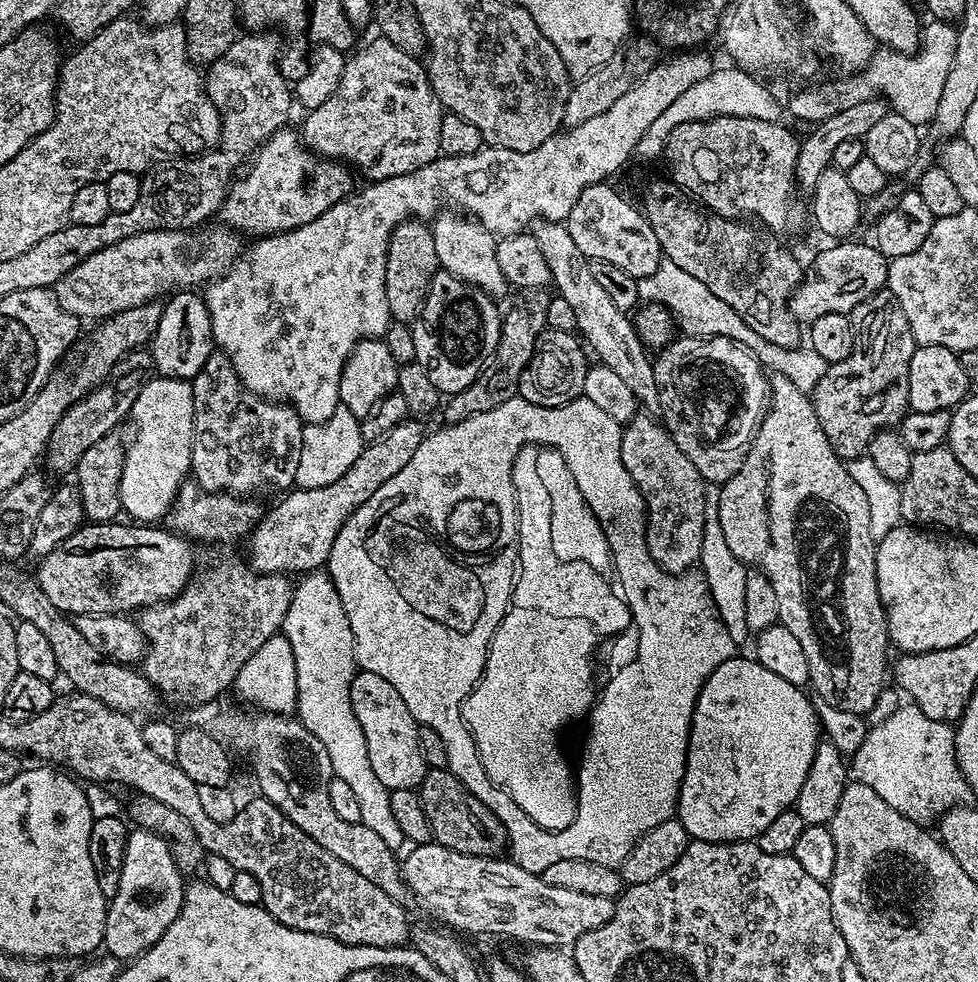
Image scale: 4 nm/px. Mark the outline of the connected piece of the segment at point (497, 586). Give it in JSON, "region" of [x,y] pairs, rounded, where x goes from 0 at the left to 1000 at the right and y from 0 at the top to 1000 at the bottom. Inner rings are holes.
{"region":[[[530,401],[526,405],[521,405],[521,409],[513,409],[513,413],[505,413],[505,418],[487,420],[481,426],[468,429],[467,432],[458,432],[453,435],[447,440],[439,439],[435,443],[434,448],[427,454],[427,459],[423,461],[423,466],[419,466],[419,470],[415,470],[415,475],[411,475],[411,479],[407,479],[407,483],[403,483],[403,487],[399,487],[399,491],[387,495],[387,499],[382,499],[378,508],[370,515],[366,515],[366,519],[362,519],[362,523],[358,523],[358,527],[350,536],[350,540],[346,540],[346,548],[342,548],[342,556],[337,560],[333,581],[346,601],[346,607],[350,609],[350,617],[354,621],[354,627],[358,629],[358,640],[364,655],[364,675],[371,683],[381,684],[388,686],[390,690],[395,690],[395,695],[399,695],[399,699],[403,699],[403,703],[407,703],[407,708],[410,709],[411,715],[415,715],[419,727],[423,727],[426,737],[440,739],[440,743],[444,743],[452,751],[452,757],[456,760],[458,785],[466,789],[468,796],[472,796],[472,800],[476,800],[476,804],[481,809],[485,809],[485,813],[489,813],[489,817],[496,819],[506,829],[509,837],[513,837],[513,841],[519,850],[518,867],[521,869],[525,880],[534,882],[534,886],[549,890],[555,890],[558,882],[563,882],[565,878],[576,878],[579,874],[599,874],[599,878],[633,882],[640,874],[640,870],[644,870],[644,866],[648,866],[648,862],[662,847],[669,845],[669,841],[691,831],[691,819],[695,815],[695,801],[701,784],[708,728],[710,727],[710,719],[714,715],[714,707],[718,703],[722,690],[726,690],[726,686],[730,686],[730,682],[734,682],[734,678],[738,678],[738,674],[742,674],[746,669],[754,667],[755,657],[739,635],[734,619],[731,617],[730,609],[727,608],[726,597],[723,596],[715,581],[704,580],[694,585],[679,582],[671,575],[669,568],[665,568],[661,556],[663,518],[658,515],[658,508],[648,491],[648,487],[644,487],[640,475],[636,475],[636,442],[638,437],[635,432],[628,430],[628,426],[620,423],[612,413],[607,413],[607,409],[594,405],[579,409],[570,415],[559,415],[558,413],[546,413],[546,409],[538,409]],[[538,452],[554,452],[558,456],[570,457],[580,470],[583,483],[595,503],[595,507],[604,509],[606,517],[609,517],[609,520],[613,522],[613,529],[618,530],[618,537],[622,539],[622,546],[626,552],[626,562],[630,563],[630,567],[626,570],[628,587],[632,592],[633,602],[642,615],[642,620],[646,623],[648,643],[654,647],[650,669],[643,676],[634,676],[631,679],[632,682],[623,690],[622,698],[619,701],[617,698],[612,702],[609,716],[603,722],[603,728],[600,730],[600,733],[602,732],[601,755],[597,758],[597,771],[593,774],[593,782],[591,778],[589,832],[587,837],[583,837],[583,841],[579,841],[579,845],[574,847],[560,847],[554,841],[544,839],[542,833],[538,833],[535,825],[526,818],[526,813],[521,813],[521,809],[517,809],[517,804],[510,802],[499,791],[493,776],[489,772],[485,752],[474,734],[476,711],[483,705],[483,700],[491,693],[491,688],[497,678],[501,654],[505,650],[505,646],[511,642],[515,626],[519,624],[519,620],[526,611],[530,571],[532,569],[532,527],[528,523],[528,500],[524,494],[524,471],[528,469],[528,463],[536,457]]]}

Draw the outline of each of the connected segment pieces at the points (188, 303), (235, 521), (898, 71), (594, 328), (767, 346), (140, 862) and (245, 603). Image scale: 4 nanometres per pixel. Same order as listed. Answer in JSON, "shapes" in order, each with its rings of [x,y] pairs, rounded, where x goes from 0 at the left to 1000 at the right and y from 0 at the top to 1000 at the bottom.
{"shapes":[[[[180,295],[167,307],[162,324],[162,336],[153,347],[153,357],[155,374],[163,382],[195,388],[196,384],[202,381],[202,377],[207,377],[211,365],[218,360],[219,347],[215,332],[215,316],[203,296]]],[[[190,491],[182,499],[170,534],[175,541],[191,546],[197,552],[210,550],[213,554],[237,554],[240,550],[248,551],[266,531],[268,517],[260,510],[258,507],[213,501],[199,491]]],[[[952,19],[942,30],[941,43],[943,49],[935,54],[915,52],[913,49],[903,47],[897,48],[895,55],[891,57],[885,68],[875,74],[866,74],[857,77],[855,81],[845,81],[834,88],[826,88],[810,97],[804,112],[810,119],[816,120],[827,126],[835,126],[851,120],[858,113],[866,112],[867,109],[874,109],[875,105],[889,103],[894,99],[902,99],[907,102],[909,109],[920,119],[938,128],[945,128],[945,125],[952,125],[958,116],[959,105],[962,104],[964,89],[967,88],[967,80],[971,75],[971,68],[974,67],[976,48],[979,46],[979,27],[966,20]]],[[[554,224],[543,233],[543,238],[550,246],[550,253],[554,255],[558,269],[562,271],[563,292],[569,293],[567,296],[575,303],[579,303],[579,308],[583,308],[587,316],[587,325],[591,328],[589,338],[599,347],[604,362],[606,364],[609,362],[608,366],[612,370],[624,373],[624,377],[630,378],[636,389],[640,389],[640,393],[648,397],[651,408],[657,414],[658,411],[663,414],[660,416],[664,421],[674,421],[675,406],[673,389],[669,389],[668,364],[652,344],[649,329],[644,325],[643,319],[632,316],[632,312],[628,312],[628,307],[607,284],[607,278],[603,276],[603,265],[599,259],[595,259],[595,255],[591,255],[587,242],[583,242],[580,227]]],[[[676,264],[673,275],[669,275],[669,279],[664,281],[653,282],[653,287],[655,307],[676,310],[678,314],[682,314],[687,319],[694,337],[700,342],[741,342],[753,346],[760,354],[767,355],[782,376],[790,375],[790,380],[808,385],[812,393],[823,397],[833,395],[840,381],[845,381],[847,370],[830,353],[801,354],[783,348],[783,344],[779,344],[779,340],[771,340],[771,336],[767,336],[767,332],[763,332],[763,328],[759,328],[756,320],[742,312],[738,303],[734,303],[721,289],[714,287],[714,283],[689,271],[689,267]]],[[[147,843],[132,846],[125,890],[121,894],[121,910],[110,918],[105,968],[124,980],[134,980],[153,967],[153,963],[157,963],[157,959],[170,951],[174,939],[182,935],[189,903],[189,889],[178,878],[178,870],[172,858]]],[[[225,570],[214,578],[206,577],[176,611],[155,615],[142,624],[141,634],[145,646],[151,652],[151,663],[145,673],[148,690],[160,700],[161,706],[172,713],[199,719],[228,710],[229,705],[241,696],[243,682],[272,654],[289,641],[292,621],[297,613],[301,595],[293,586],[271,585],[261,581],[245,570]]]]}

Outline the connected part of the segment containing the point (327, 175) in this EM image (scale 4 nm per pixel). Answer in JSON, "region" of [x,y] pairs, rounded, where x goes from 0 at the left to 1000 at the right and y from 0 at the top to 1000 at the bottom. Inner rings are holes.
{"region":[[[294,128],[287,130],[273,145],[267,147],[253,168],[254,176],[246,183],[245,180],[238,182],[223,217],[226,229],[232,230],[251,241],[258,240],[254,242],[296,236],[305,230],[313,230],[313,226],[321,226],[321,222],[333,218],[333,214],[337,214],[337,210],[361,199],[361,172],[347,163],[324,159],[322,155],[311,150],[308,135],[306,133],[298,134],[297,131],[298,129]]]}

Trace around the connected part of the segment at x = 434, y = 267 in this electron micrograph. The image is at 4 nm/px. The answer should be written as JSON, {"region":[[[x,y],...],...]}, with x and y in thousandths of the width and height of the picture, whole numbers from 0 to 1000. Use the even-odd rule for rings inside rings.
{"region":[[[433,223],[411,226],[401,236],[395,261],[395,308],[406,330],[420,331],[436,308],[436,299],[446,277],[451,276],[448,259],[444,255],[444,238]]]}

